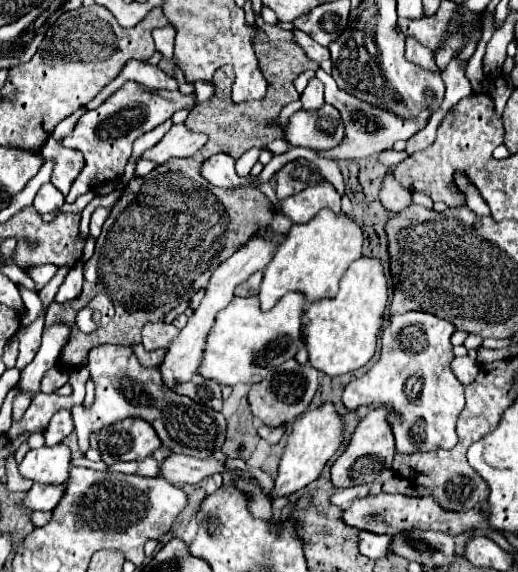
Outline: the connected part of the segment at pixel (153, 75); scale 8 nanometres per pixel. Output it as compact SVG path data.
M129 60L123 70L119 72L119 76L115 80L107 84L101 92L87 104L88 110L99 107L111 94L117 92L127 80L135 80L139 84L143 84L149 90L179 90L179 82L177 78L165 74L159 66L155 64L147 64L141 60Z

